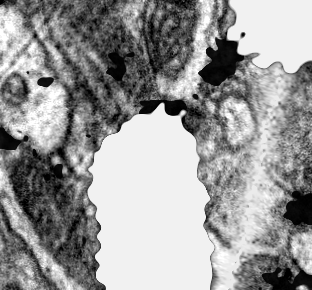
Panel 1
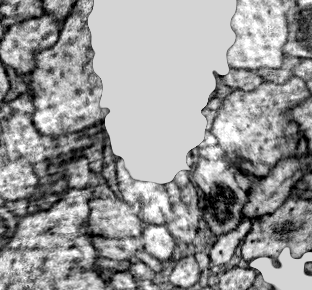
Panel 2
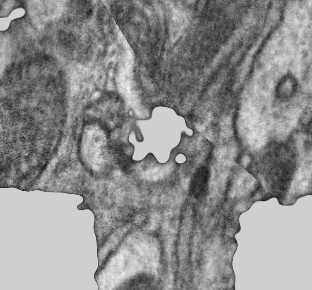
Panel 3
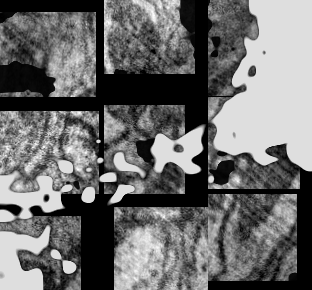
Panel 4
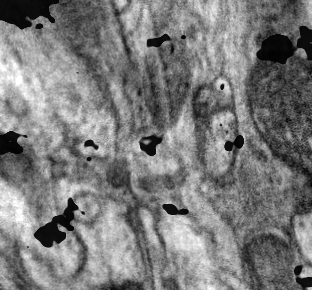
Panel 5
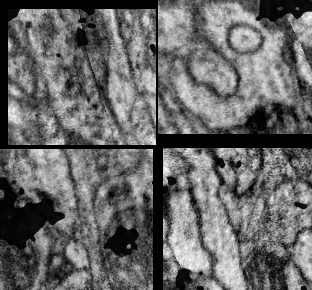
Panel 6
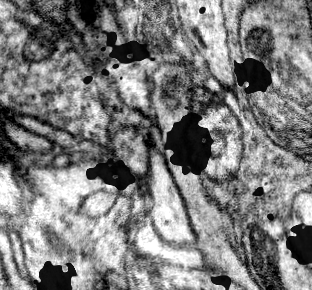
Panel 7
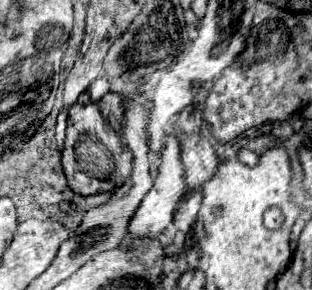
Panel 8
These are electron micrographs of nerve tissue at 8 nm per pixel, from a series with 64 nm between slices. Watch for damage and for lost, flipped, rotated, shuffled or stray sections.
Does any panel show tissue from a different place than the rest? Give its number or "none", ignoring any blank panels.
2

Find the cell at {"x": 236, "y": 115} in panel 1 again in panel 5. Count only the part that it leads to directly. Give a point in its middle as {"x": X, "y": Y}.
{"x": 218, "y": 135}

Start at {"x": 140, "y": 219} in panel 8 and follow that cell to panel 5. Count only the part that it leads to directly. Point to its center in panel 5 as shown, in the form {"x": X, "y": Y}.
{"x": 190, "y": 248}

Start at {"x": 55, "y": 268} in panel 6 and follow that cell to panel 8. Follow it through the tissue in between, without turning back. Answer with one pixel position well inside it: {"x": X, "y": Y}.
{"x": 112, "y": 107}

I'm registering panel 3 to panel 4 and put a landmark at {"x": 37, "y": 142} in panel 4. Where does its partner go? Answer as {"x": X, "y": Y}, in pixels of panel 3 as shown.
{"x": 57, "y": 139}

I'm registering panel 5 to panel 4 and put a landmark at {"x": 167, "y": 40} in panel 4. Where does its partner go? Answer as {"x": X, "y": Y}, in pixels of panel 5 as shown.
{"x": 135, "y": 57}

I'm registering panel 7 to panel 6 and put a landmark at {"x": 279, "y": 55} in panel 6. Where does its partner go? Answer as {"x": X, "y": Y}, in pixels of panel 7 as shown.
{"x": 123, "y": 218}

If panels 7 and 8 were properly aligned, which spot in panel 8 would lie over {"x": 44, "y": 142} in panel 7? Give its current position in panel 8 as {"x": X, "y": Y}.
{"x": 259, "y": 140}

